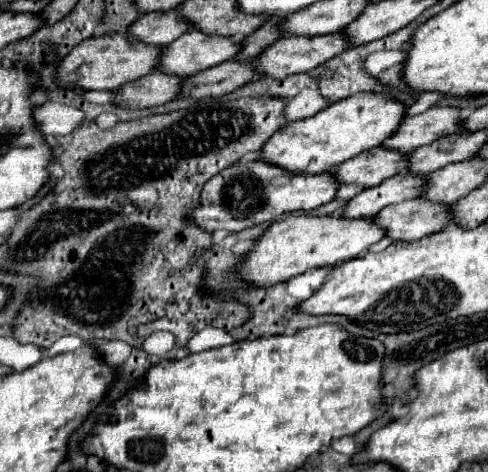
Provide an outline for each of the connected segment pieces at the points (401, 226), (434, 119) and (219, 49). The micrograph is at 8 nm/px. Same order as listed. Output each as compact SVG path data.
M414 198L380 210L374 220L386 230L386 238L412 242L450 226L450 212L444 204Z
M428 108L422 114L416 114L412 118L404 118L398 126L398 130L384 140L382 148L398 150L402 154L408 154L420 146L432 144L434 140L454 134L460 130L460 110L458 108Z
M188 30L184 36L164 46L164 52L160 52L158 70L182 78L230 60L238 50L240 46L234 42L234 38L204 36L202 32Z

